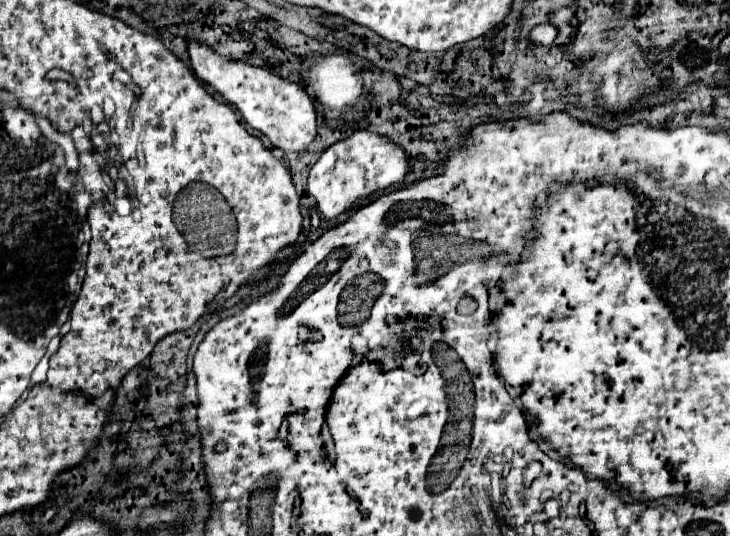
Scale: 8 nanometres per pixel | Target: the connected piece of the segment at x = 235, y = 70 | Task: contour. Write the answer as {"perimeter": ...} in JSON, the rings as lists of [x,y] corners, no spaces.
{"perimeter":[[[192,42],[188,48],[194,74],[212,86],[228,104],[238,108],[245,122],[270,138],[276,148],[284,152],[302,152],[316,136],[316,110],[308,94],[292,84],[284,82],[271,70],[262,70],[244,62],[234,62],[230,58],[218,56],[208,46]]]}

